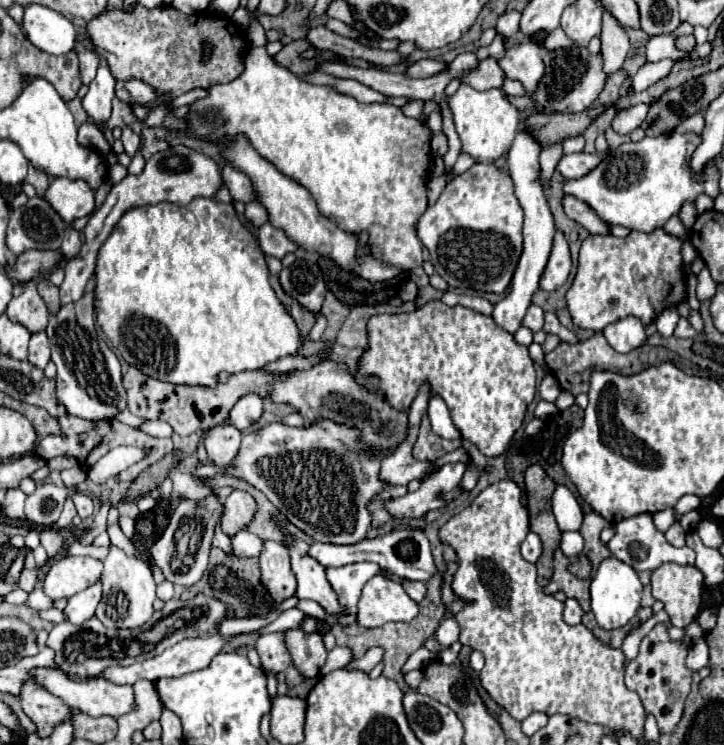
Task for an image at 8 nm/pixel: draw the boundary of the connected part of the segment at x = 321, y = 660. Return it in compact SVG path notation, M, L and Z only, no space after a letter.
M287 630L285 642L293 658L293 666L305 678L317 678L319 670L325 666L325 660L327 660L327 650L323 646L321 634L319 632L307 634L303 630Z

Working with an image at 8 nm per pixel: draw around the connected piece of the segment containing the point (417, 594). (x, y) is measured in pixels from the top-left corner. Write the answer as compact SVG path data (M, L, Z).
M405 580L403 588L407 588L407 594L415 602L421 602L425 598L425 584L419 584L419 582L413 582L413 580Z

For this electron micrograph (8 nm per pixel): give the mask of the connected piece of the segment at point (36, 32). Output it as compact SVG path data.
M41 4L25 6L23 32L39 50L49 54L67 54L77 46L75 26L63 14Z

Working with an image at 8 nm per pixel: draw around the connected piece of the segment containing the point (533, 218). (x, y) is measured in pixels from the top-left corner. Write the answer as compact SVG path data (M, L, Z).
M521 130L515 140L513 146L507 154L507 166L509 166L509 176L513 180L513 188L515 188L515 198L519 200L519 206L525 212L525 224L523 224L523 254L517 266L517 272L511 280L511 292L507 298L503 298L501 302L495 304L493 310L493 320L499 328L503 328L505 332L515 332L521 326L521 320L531 304L531 296L533 292L539 288L539 280L541 274L545 270L545 264L549 260L551 254L551 246L553 246L553 236L555 236L555 222L553 222L553 214L549 210L545 192L543 192L543 184L541 184L541 166L539 166L539 154L541 154L543 146L535 140L531 130Z

